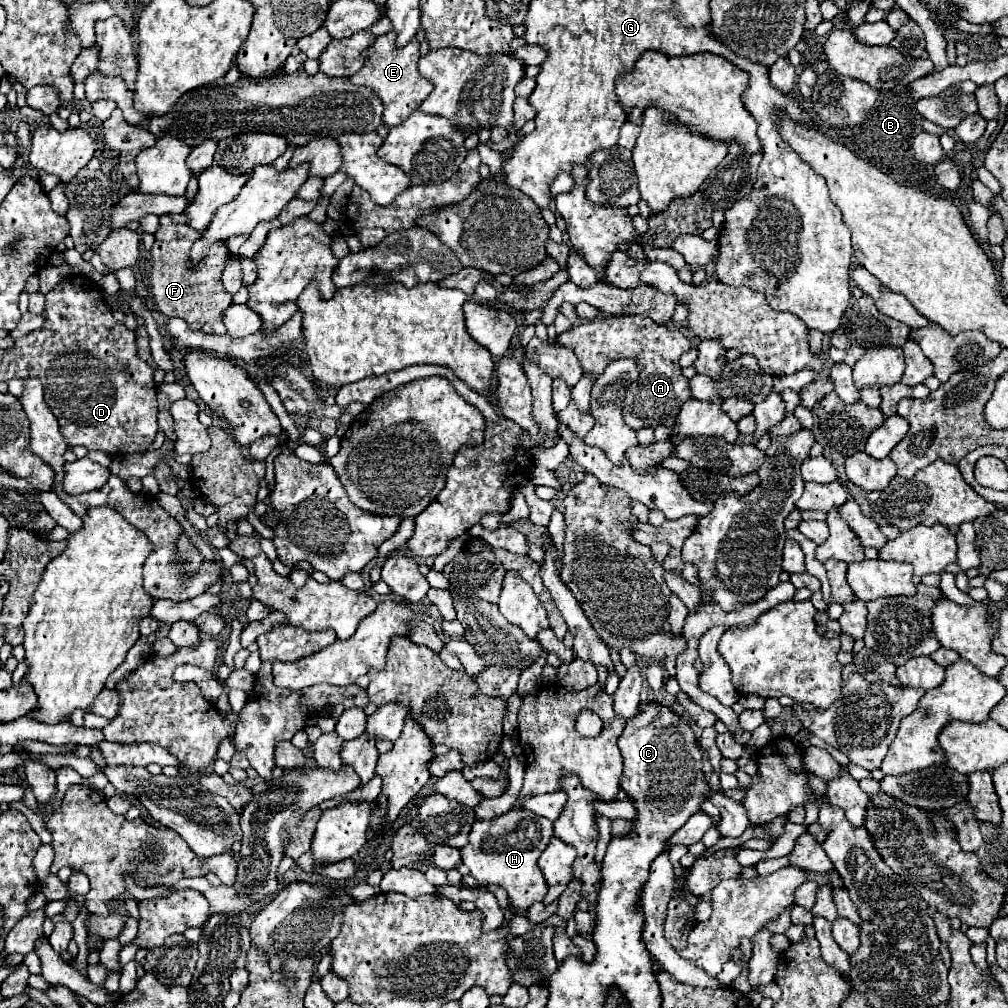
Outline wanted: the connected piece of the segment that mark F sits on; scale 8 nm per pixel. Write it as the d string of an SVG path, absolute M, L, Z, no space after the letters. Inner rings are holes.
M168 215L160 216L160 226L155 233L155 242L149 257L145 259L145 269L135 273L139 277L137 283L145 283L147 295L145 301L149 307L159 309L167 317L181 317L187 321L189 329L201 329L201 325L221 325L221 311L231 305L231 295L221 285L221 271L225 267L225 261L229 259L229 249L225 243L213 245L207 251L207 257L197 265L187 269L187 257L189 247L193 241L201 237L201 233L195 233L195 229L185 224L177 224ZM175 229L179 229L179 239L175 235Z

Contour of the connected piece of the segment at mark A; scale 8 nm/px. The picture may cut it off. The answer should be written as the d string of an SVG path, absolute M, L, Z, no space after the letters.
M639 316L603 317L595 321L581 323L561 335L557 335L555 343L559 347L571 349L581 367L583 373L593 375L597 379L605 367L615 359L634 358L639 365L639 379L629 385L625 401L623 401L623 419L631 429L639 431L643 427L673 427L677 421L677 415L685 401L691 399L691 387L689 379L683 377L679 367L679 357L691 349L689 339L673 327L667 325L655 325L649 318Z

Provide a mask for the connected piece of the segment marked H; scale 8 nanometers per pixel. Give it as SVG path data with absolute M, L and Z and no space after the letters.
M511 809L505 815L479 821L469 833L469 843L461 849L463 863L469 867L469 873L479 883L493 883L507 891L509 901L517 909L527 909L531 903L543 901L547 893L547 883L543 879L541 869L537 867L537 859L553 837L553 823L533 815L527 809Z

